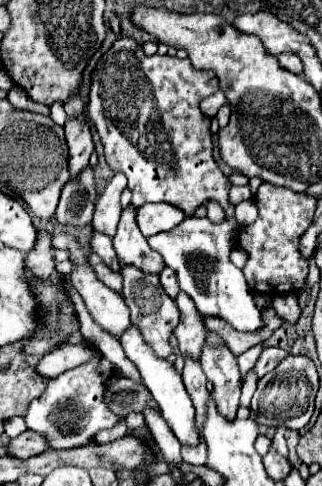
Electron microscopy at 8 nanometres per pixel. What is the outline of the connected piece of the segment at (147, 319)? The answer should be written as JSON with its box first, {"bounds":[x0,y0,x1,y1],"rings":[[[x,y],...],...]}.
{"bounds":[121,265,181,359],"rings":[[[125,265],[121,269],[121,275],[123,275],[121,295],[123,295],[123,299],[131,311],[131,323],[137,325],[143,341],[155,351],[155,355],[159,355],[161,359],[169,357],[169,353],[173,351],[169,345],[169,337],[173,335],[173,331],[181,319],[177,303],[169,295],[165,295],[157,273],[145,273],[145,271],[139,271],[139,267],[135,267],[135,265]]]}

